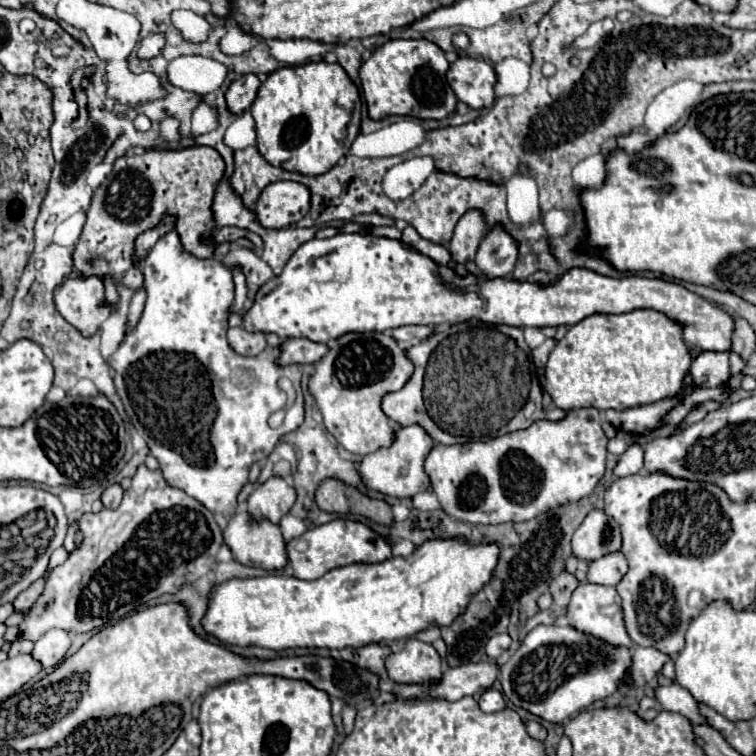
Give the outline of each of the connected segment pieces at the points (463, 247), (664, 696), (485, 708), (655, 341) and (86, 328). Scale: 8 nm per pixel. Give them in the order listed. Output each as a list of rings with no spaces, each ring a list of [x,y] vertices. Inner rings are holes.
[[[469,209],[455,225],[455,233],[449,245],[453,261],[461,265],[473,261],[477,247],[485,237],[485,231],[487,231],[487,225],[485,225],[483,213],[479,213],[479,209]]]
[[[665,687],[663,693],[659,693],[659,689],[657,689],[657,695],[655,695],[655,697],[657,697],[657,701],[661,703],[663,709],[681,713],[681,715],[687,717],[693,725],[705,723],[705,719],[703,719],[703,717],[699,715],[699,711],[697,711],[697,701],[691,697],[691,693],[689,693],[687,689],[681,687],[681,695],[673,695],[673,691],[667,691],[667,687]]]
[[[489,688],[483,692],[479,699],[479,707],[483,712],[496,712],[502,711],[506,708],[503,695],[495,690],[494,688]]]
[[[635,309],[621,315],[595,313],[569,327],[567,335],[555,345],[545,365],[545,391],[563,411],[579,407],[595,407],[599,411],[627,409],[679,395],[683,391],[683,375],[689,373],[689,367],[691,357],[683,341],[683,331],[679,323],[671,321],[667,315],[653,309]]]
[[[67,275],[55,291],[55,309],[73,323],[83,335],[93,335],[99,325],[111,315],[103,307],[103,281],[99,277]]]

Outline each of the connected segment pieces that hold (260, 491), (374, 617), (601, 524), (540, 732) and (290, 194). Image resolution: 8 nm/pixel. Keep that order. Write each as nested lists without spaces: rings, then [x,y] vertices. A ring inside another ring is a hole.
[[[271,477],[265,483],[259,483],[247,499],[247,511],[255,519],[269,519],[279,523],[285,513],[295,505],[297,493],[283,477]]]
[[[465,539],[425,541],[409,557],[405,557],[405,569],[399,569],[399,559],[391,557],[383,563],[355,563],[327,571],[315,581],[303,581],[297,577],[265,575],[247,579],[229,579],[211,589],[207,599],[207,611],[201,619],[203,629],[227,645],[257,645],[265,649],[295,649],[295,647],[363,647],[369,643],[409,639],[423,631],[431,623],[443,627],[451,625],[459,613],[467,607],[471,597],[491,581],[493,569],[499,559],[497,545],[477,543],[471,547]]]
[[[591,509],[573,535],[573,555],[589,563],[619,549],[619,523],[605,515],[601,509]]]
[[[529,721],[527,733],[529,733],[533,739],[537,739],[537,741],[545,741],[545,737],[547,737],[547,729],[545,729],[539,721]]]
[[[277,181],[257,199],[255,213],[259,223],[269,229],[293,227],[311,209],[311,191],[297,181]]]

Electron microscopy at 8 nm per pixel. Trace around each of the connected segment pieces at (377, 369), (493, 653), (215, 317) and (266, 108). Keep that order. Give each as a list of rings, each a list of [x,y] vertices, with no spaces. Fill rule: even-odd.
[[[347,333],[317,363],[307,387],[323,415],[325,429],[343,449],[363,457],[391,445],[397,425],[381,411],[381,397],[399,391],[411,373],[411,361],[389,333]]]
[[[493,635],[485,647],[485,653],[493,659],[497,659],[503,651],[507,651],[511,645],[511,637],[509,635]]]
[[[175,231],[163,235],[155,247],[149,251],[149,255],[143,259],[143,289],[147,291],[147,301],[145,301],[145,309],[143,309],[143,315],[137,323],[137,327],[125,335],[125,339],[121,341],[119,349],[115,351],[115,355],[107,361],[109,365],[113,363],[113,369],[115,369],[115,387],[117,387],[117,395],[121,397],[123,401],[123,407],[131,419],[131,423],[135,425],[137,433],[145,439],[151,455],[159,461],[159,467],[167,479],[169,485],[173,487],[179,487],[183,489],[187,495],[195,497],[197,501],[201,501],[209,511],[213,513],[223,513],[225,517],[231,517],[237,509],[237,493],[241,491],[241,487],[247,483],[247,477],[249,477],[249,467],[253,463],[261,463],[263,459],[269,457],[271,449],[277,445],[277,441],[285,435],[285,433],[291,433],[295,431],[301,423],[303,423],[303,393],[301,393],[301,369],[297,365],[277,365],[277,357],[279,357],[279,345],[269,345],[263,353],[255,355],[255,357],[245,357],[245,355],[239,355],[231,349],[231,345],[227,343],[227,319],[229,319],[229,309],[233,305],[233,299],[235,299],[235,287],[233,287],[233,275],[231,271],[217,259],[197,259],[193,257],[191,253],[187,253],[179,241],[179,235]],[[279,377],[289,377],[293,381],[293,387],[295,387],[295,393],[297,397],[293,401],[289,401],[287,393],[283,389],[279,389],[277,385],[277,379]],[[279,409],[285,409],[285,421],[281,427],[277,429],[271,429],[269,427],[269,417],[279,411]]]
[[[309,61],[269,73],[251,105],[257,125],[257,149],[271,165],[289,163],[291,171],[303,175],[327,173],[351,147],[353,111],[357,109],[357,135],[361,121],[361,97],[355,83],[339,63]]]

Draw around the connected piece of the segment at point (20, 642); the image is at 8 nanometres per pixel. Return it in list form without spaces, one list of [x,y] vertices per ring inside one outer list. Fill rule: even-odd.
[[[19,637],[17,641],[13,641],[13,645],[11,645],[11,649],[9,649],[9,657],[21,655],[21,653],[31,653],[31,649],[33,649],[33,641]]]

